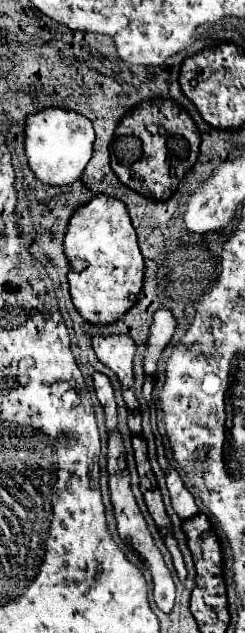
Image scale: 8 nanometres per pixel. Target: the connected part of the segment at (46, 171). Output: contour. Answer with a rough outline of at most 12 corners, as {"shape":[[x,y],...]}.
{"shape":[[53,107],[27,119],[37,179],[77,181],[93,155],[91,121]]}

